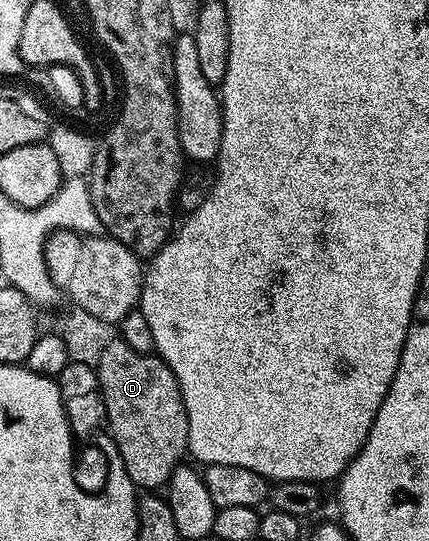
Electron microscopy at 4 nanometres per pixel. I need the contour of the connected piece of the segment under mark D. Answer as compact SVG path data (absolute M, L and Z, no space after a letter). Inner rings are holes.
M115 337L110 340L108 349L100 356L96 364L100 389L106 406L105 426L110 427L110 435L114 438L114 447L117 458L121 460L128 477L138 489L162 489L169 484L170 475L183 462L188 448L188 417L184 409L184 401L180 393L180 385L168 369L168 365L157 354L136 353L121 338Z

